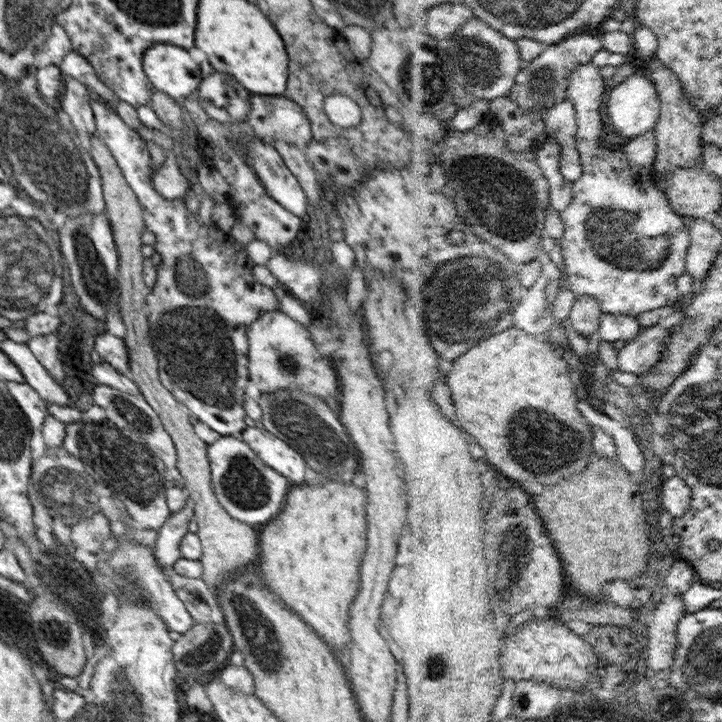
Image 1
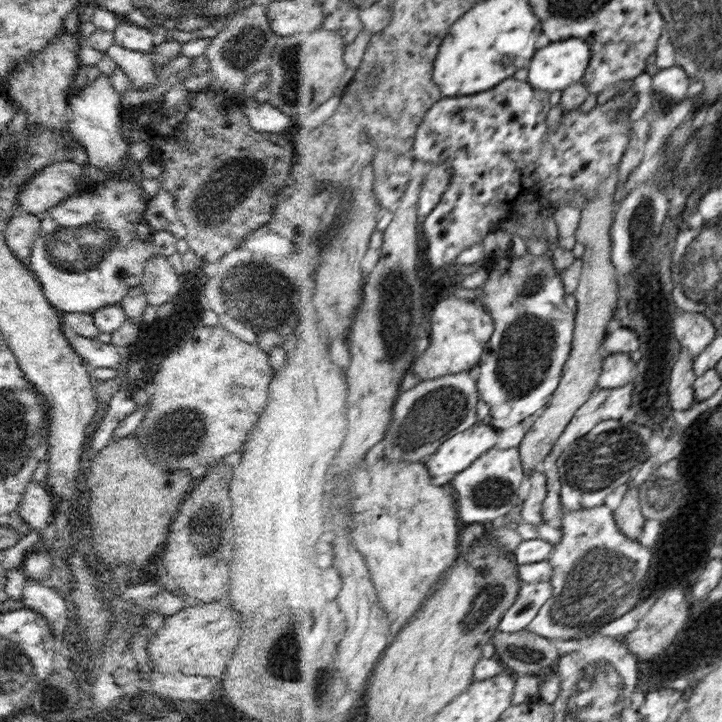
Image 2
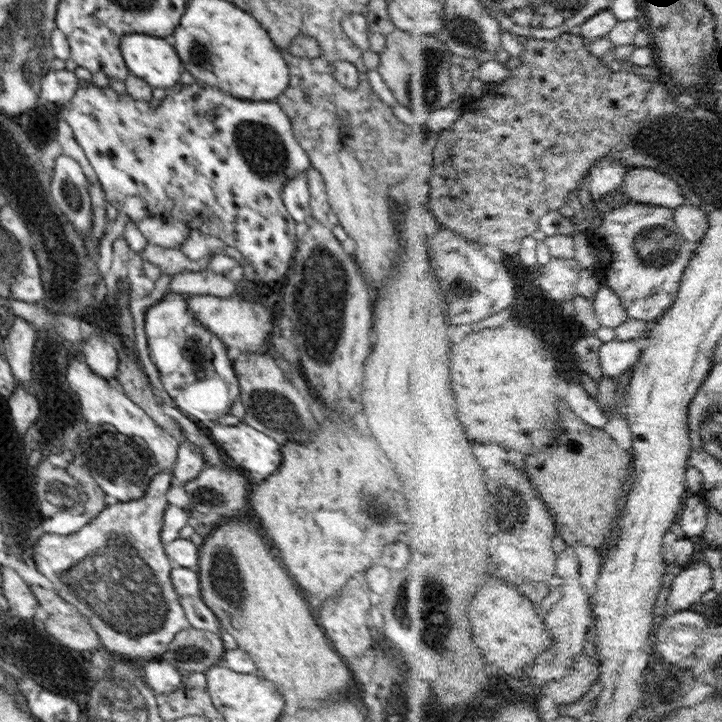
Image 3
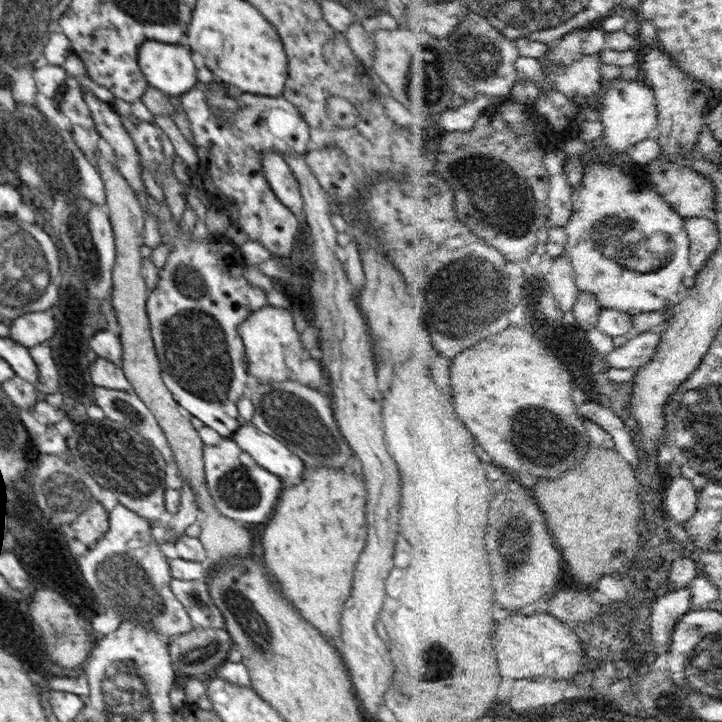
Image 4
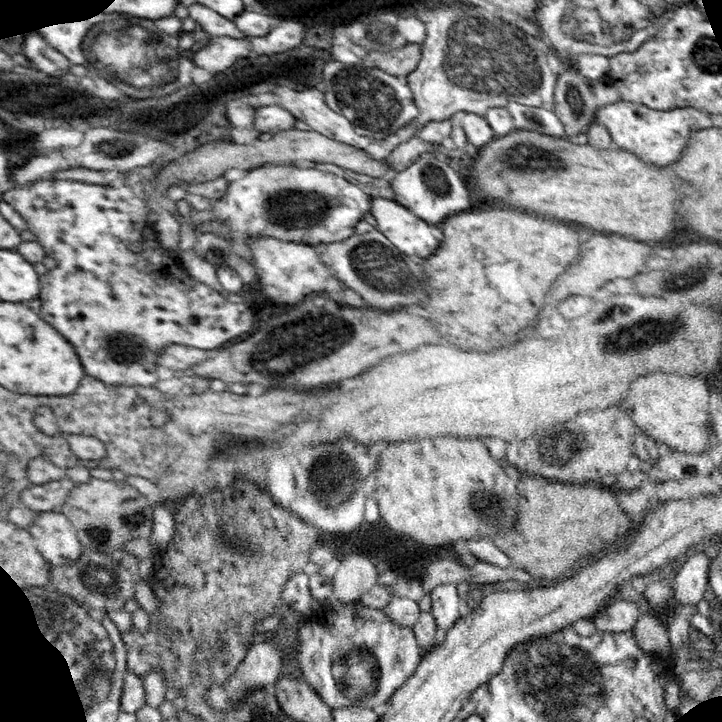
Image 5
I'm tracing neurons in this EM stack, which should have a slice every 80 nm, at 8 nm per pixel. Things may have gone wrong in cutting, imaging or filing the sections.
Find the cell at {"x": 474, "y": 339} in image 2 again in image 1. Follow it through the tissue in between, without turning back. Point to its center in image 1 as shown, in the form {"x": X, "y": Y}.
{"x": 281, "y": 356}

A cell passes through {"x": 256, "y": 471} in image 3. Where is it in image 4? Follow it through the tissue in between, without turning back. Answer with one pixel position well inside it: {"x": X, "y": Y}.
{"x": 270, "y": 454}

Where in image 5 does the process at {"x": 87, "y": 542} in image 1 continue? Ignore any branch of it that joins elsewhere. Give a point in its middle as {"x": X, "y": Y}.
{"x": 403, "y": 61}

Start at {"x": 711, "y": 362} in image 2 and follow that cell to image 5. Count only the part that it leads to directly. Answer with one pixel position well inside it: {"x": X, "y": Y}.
{"x": 213, "y": 24}

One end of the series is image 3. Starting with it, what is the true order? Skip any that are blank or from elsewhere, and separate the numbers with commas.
3, 5, 2, 4, 1

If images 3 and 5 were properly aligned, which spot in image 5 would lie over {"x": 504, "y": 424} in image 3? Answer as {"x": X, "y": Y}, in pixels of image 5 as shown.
{"x": 469, "y": 473}

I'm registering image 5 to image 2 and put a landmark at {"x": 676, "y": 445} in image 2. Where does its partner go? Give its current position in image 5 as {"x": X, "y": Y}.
{"x": 327, "y": 36}

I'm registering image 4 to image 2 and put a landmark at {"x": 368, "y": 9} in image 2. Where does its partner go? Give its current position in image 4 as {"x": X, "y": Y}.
{"x": 353, "y": 9}

